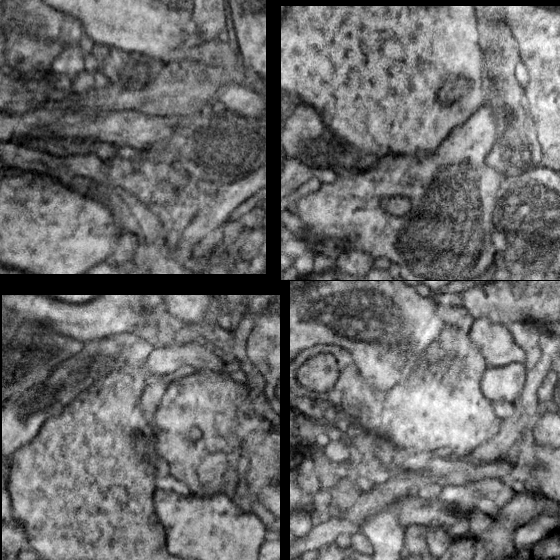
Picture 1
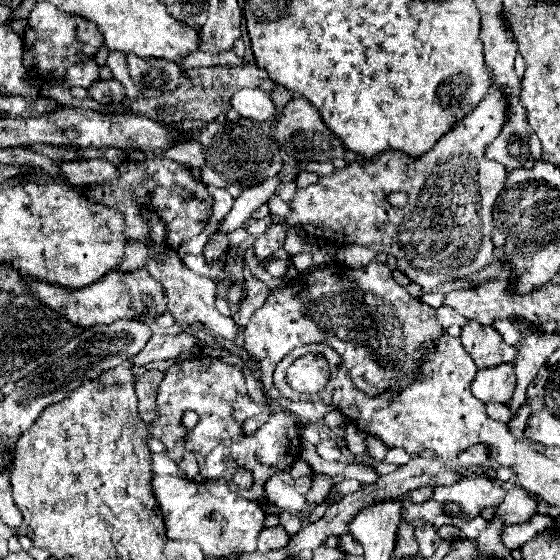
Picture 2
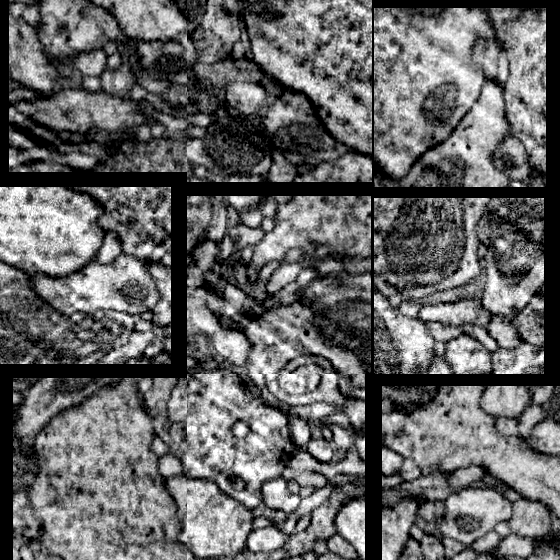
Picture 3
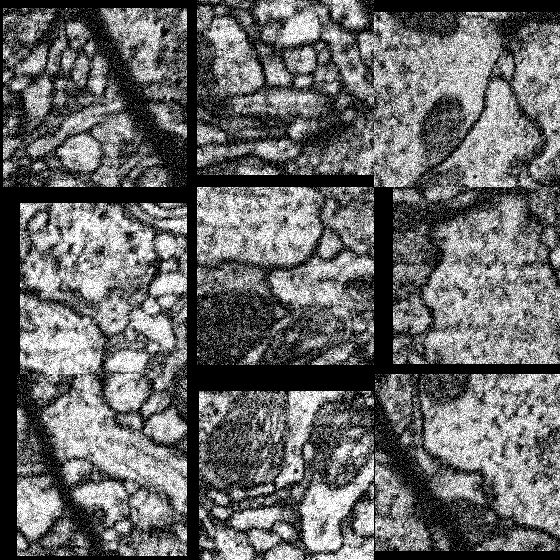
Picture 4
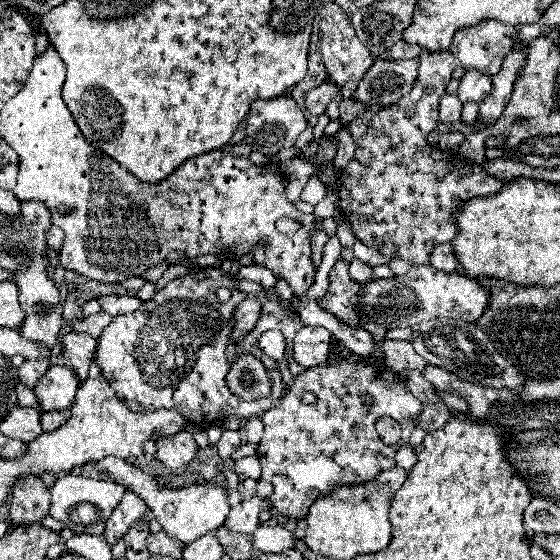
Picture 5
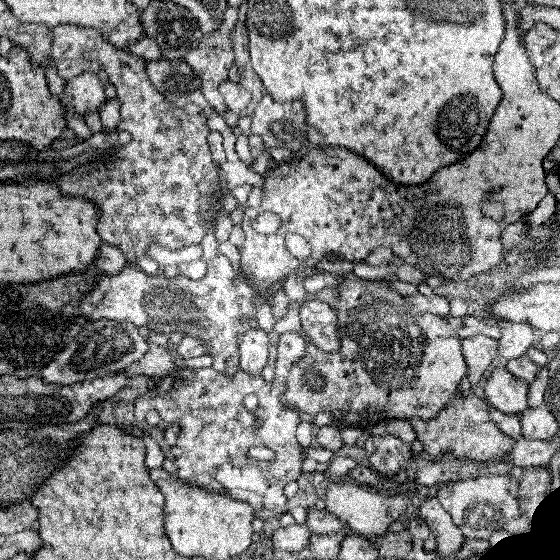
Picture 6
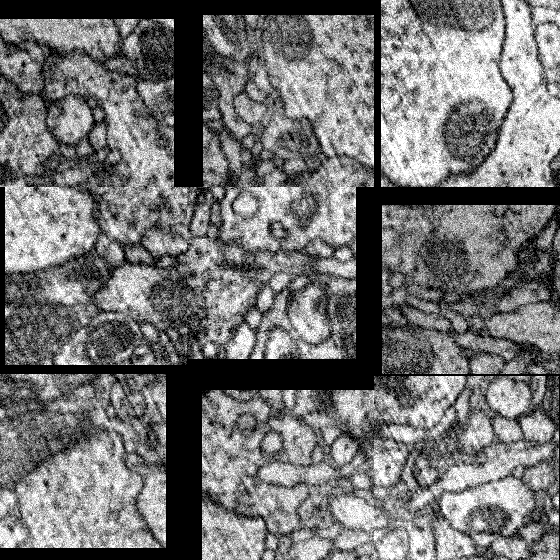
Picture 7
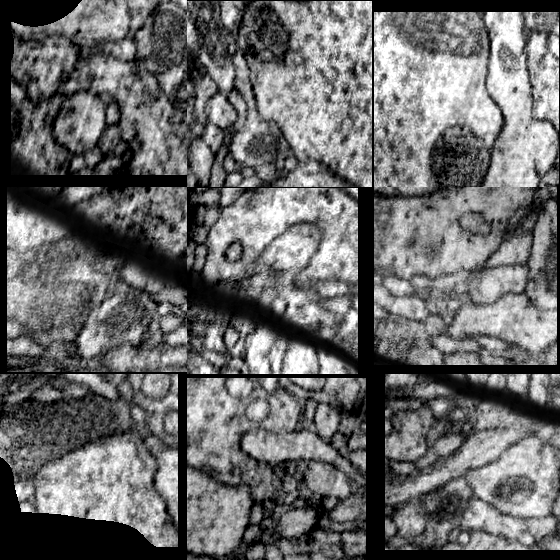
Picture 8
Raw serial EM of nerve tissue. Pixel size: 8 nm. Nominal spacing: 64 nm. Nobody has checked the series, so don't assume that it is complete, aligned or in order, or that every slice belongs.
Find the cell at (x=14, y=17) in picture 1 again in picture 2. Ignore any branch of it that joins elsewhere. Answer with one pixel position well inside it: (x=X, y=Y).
(x=54, y=40)

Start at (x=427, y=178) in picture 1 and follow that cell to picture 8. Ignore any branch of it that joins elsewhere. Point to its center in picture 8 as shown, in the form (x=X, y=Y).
(x=412, y=235)

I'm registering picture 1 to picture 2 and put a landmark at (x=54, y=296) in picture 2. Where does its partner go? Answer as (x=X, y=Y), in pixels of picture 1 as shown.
(x=55, y=311)

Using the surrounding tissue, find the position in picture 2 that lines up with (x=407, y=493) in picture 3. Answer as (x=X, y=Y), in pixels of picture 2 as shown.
(x=399, y=481)

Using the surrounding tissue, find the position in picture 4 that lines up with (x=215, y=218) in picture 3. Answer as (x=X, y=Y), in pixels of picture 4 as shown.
(x=57, y=18)

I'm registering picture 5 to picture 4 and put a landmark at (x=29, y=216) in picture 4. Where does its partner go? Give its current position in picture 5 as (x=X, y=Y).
(x=378, y=395)

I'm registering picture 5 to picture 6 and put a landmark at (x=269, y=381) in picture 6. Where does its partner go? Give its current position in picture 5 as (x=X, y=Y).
(x=290, y=381)

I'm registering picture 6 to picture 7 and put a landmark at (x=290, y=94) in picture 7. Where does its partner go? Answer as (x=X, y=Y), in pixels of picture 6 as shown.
(x=274, y=80)

